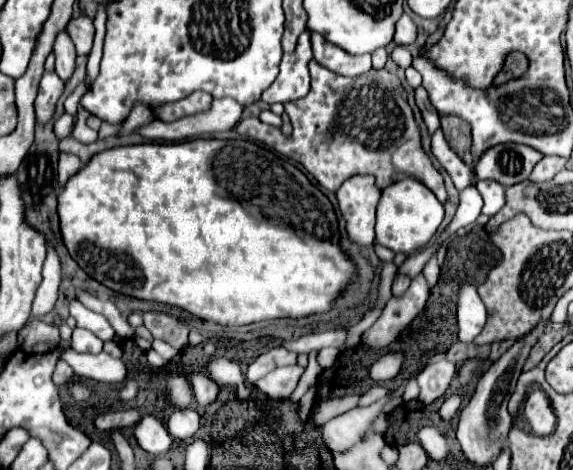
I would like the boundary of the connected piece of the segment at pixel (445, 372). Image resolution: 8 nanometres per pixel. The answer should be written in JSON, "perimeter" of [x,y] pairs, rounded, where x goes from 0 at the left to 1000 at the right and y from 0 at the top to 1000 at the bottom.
{"perimeter":[[[771,766],[771,770],[757,770],[750,779],[743,779],[729,800],[726,800],[726,813],[733,821],[733,843],[729,851],[747,864],[754,855],[761,855],[764,847],[771,847],[782,826],[785,826],[785,813],[789,804],[796,800],[796,774],[782,770],[782,766]]]}

